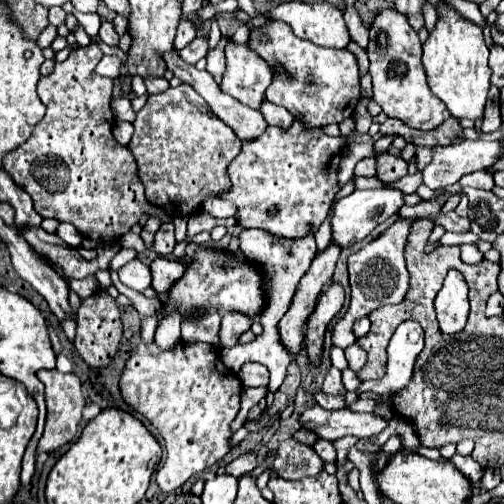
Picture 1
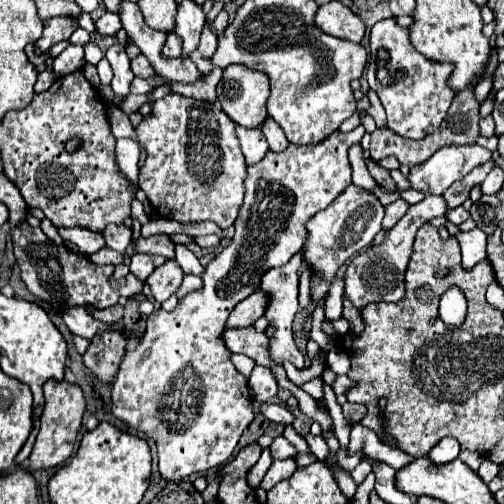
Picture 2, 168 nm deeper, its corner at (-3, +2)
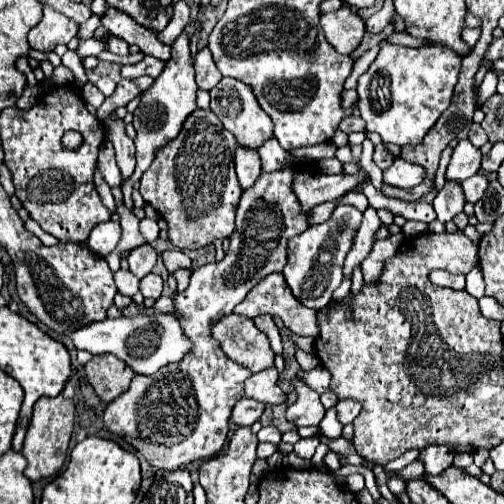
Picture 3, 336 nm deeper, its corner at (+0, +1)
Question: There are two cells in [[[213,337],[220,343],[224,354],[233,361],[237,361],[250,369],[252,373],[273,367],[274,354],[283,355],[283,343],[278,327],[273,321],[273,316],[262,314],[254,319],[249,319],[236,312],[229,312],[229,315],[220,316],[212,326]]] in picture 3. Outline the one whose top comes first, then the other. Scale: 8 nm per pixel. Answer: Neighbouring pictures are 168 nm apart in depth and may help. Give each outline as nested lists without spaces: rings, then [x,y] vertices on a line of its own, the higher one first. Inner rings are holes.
[[[229,312],[229,315],[220,316],[212,326],[213,337],[220,343],[220,348],[224,354],[228,355],[233,361],[237,361],[250,369],[252,373],[273,367],[274,351],[270,345],[268,337],[258,329],[253,319],[236,312]]]
[[[262,314],[253,320],[258,329],[260,329],[260,331],[265,333],[268,337],[274,354],[279,354],[282,356],[284,352],[284,344],[282,343],[282,338],[280,332],[278,331],[278,327],[276,327],[276,324],[273,321],[273,316]]]

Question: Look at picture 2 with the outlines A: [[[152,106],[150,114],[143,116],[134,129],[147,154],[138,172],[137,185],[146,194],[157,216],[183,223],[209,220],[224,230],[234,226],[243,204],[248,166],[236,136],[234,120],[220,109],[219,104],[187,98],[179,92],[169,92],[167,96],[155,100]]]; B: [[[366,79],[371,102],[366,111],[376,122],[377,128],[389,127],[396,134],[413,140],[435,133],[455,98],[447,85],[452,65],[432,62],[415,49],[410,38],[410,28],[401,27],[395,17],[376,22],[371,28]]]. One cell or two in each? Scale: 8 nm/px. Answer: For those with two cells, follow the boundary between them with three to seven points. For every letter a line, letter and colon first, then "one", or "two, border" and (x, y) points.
A: one
B: two, border (370, 90), (377, 96), (385, 112), (386, 126)

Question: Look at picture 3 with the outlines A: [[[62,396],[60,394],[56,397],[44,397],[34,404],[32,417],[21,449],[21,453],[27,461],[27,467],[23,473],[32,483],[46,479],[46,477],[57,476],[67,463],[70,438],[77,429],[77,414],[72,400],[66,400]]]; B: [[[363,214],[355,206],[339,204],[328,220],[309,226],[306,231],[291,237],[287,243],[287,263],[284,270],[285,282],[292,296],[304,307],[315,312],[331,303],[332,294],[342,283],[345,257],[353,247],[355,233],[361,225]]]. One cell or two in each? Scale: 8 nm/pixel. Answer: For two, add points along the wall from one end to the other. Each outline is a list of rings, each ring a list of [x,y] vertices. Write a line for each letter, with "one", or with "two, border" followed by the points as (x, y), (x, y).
A: one
B: one

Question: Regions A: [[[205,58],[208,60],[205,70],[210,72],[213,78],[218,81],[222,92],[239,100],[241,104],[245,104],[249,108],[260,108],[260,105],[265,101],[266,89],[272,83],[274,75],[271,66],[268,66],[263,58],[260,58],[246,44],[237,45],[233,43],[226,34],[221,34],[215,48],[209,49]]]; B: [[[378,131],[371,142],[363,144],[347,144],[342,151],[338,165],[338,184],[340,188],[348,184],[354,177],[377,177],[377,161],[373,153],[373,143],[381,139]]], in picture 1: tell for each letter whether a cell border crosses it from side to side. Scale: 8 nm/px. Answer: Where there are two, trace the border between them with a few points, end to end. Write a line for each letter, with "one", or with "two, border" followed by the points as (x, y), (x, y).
A: two, border (229, 37), (224, 48), (225, 69), (219, 82)
B: two, border (373, 155), (363, 157), (355, 165), (353, 169), (355, 176)

